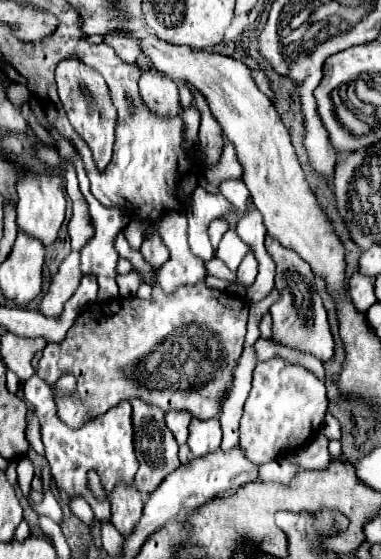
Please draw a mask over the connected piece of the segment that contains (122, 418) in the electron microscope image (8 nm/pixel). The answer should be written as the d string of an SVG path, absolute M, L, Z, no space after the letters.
M35 374L29 380L23 382L23 396L27 404L33 404L39 422L41 422L41 434L45 444L45 458L51 466L51 476L57 484L57 488L65 490L71 496L83 496L89 506L93 508L93 514L97 520L109 520L109 500L97 500L95 494L89 490L87 472L95 470L99 474L101 486L105 494L109 494L115 486L115 482L129 482L133 484L133 474L137 472L137 458L133 452L133 424L131 424L131 406L129 402L119 402L111 410L107 410L101 418L95 418L93 422L85 424L81 430L73 430L65 426L57 414L51 400L49 386Z

